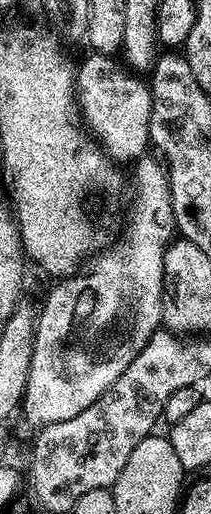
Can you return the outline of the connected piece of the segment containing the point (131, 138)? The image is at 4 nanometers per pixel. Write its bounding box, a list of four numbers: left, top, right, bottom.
[77,52,153,160]

